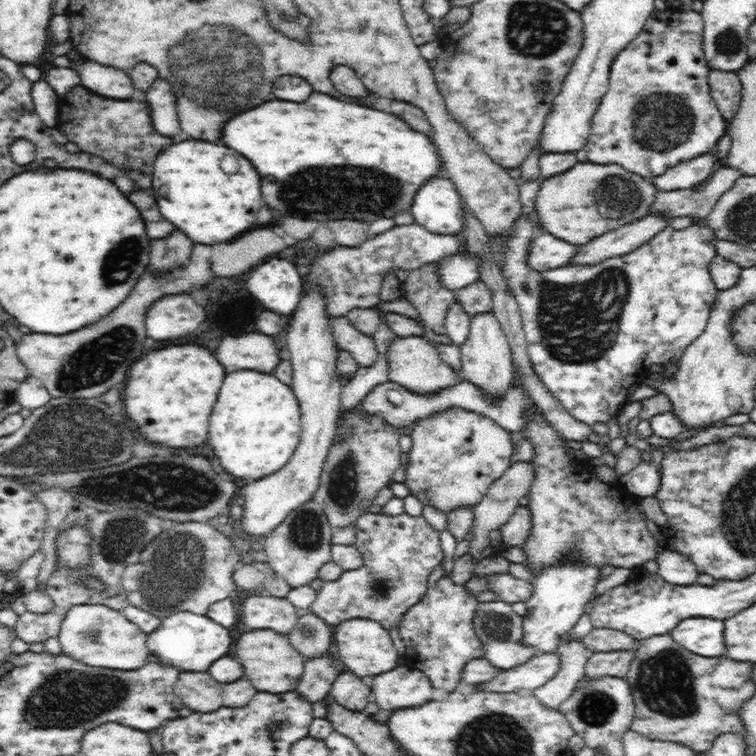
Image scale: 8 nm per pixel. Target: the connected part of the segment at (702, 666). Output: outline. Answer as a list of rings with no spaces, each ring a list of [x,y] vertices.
[[[670,634],[650,636],[640,640],[633,650],[634,658],[630,662],[626,682],[633,689],[635,717],[631,730],[657,741],[682,743],[686,747],[705,754],[712,748],[718,736],[726,733],[742,732],[740,708],[742,702],[754,693],[754,682],[751,680],[753,663],[743,663],[726,658],[708,658],[684,650]]]

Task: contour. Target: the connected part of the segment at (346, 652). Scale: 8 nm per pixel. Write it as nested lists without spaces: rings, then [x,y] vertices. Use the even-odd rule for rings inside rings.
[[[352,619],[338,624],[334,630],[334,640],[338,646],[338,656],[348,670],[360,678],[362,676],[374,678],[376,675],[382,675],[392,671],[402,662],[387,629],[374,620]]]

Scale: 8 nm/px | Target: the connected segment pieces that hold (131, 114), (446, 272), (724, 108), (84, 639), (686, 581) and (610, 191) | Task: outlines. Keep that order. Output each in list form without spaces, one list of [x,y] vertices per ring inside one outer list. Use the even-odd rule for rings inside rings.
[[[81,84],[59,97],[56,127],[68,137],[69,142],[80,146],[82,152],[96,154],[96,156],[108,160],[110,164],[114,164],[118,168],[133,168],[145,173],[151,173],[154,170],[154,163],[158,154],[177,141],[174,138],[162,136],[153,127],[152,112],[150,112],[149,105],[146,102],[131,98],[128,100],[106,98],[84,88]]]
[[[455,253],[450,259],[434,262],[436,272],[439,272],[439,286],[446,290],[455,291],[477,283],[480,278],[477,269],[478,259],[472,253]]]
[[[710,70],[708,76],[712,98],[717,104],[726,124],[734,118],[738,112],[740,97],[742,96],[742,81],[736,72],[718,72]]]
[[[99,604],[76,605],[70,608],[64,621],[61,623],[59,634],[57,635],[61,646],[61,652],[68,655],[75,662],[86,664],[88,667],[102,667],[119,671],[133,671],[145,665],[151,656],[147,647],[147,634],[140,631],[140,628],[133,624],[124,616],[121,611]]]
[[[661,549],[656,559],[657,573],[670,584],[694,585],[700,576],[696,565],[680,552]]]
[[[590,161],[578,162],[562,174],[543,178],[539,186],[535,199],[539,226],[543,228],[543,232],[578,246],[648,215],[659,191],[657,185],[647,177],[628,172],[619,164],[592,164]]]

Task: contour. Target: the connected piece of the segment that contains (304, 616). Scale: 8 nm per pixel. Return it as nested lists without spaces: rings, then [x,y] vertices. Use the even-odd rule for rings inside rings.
[[[309,611],[300,614],[298,625],[286,634],[294,648],[308,658],[320,658],[328,652],[332,641],[330,626]]]

